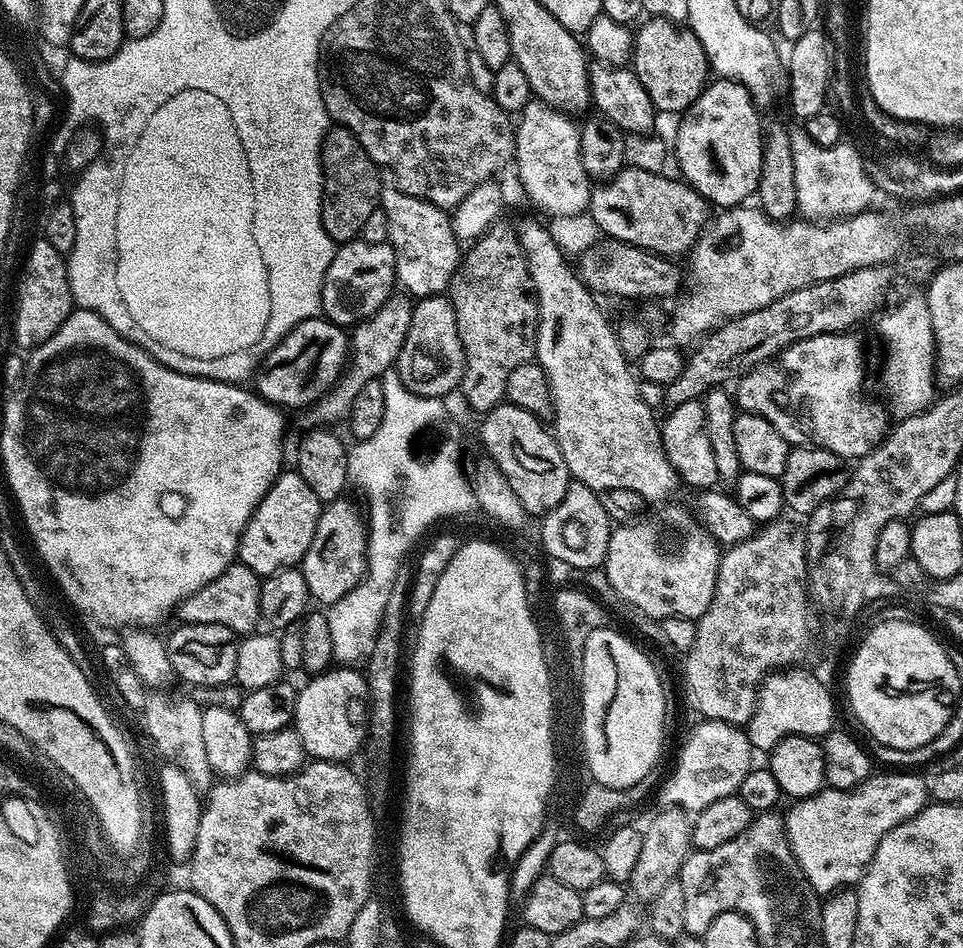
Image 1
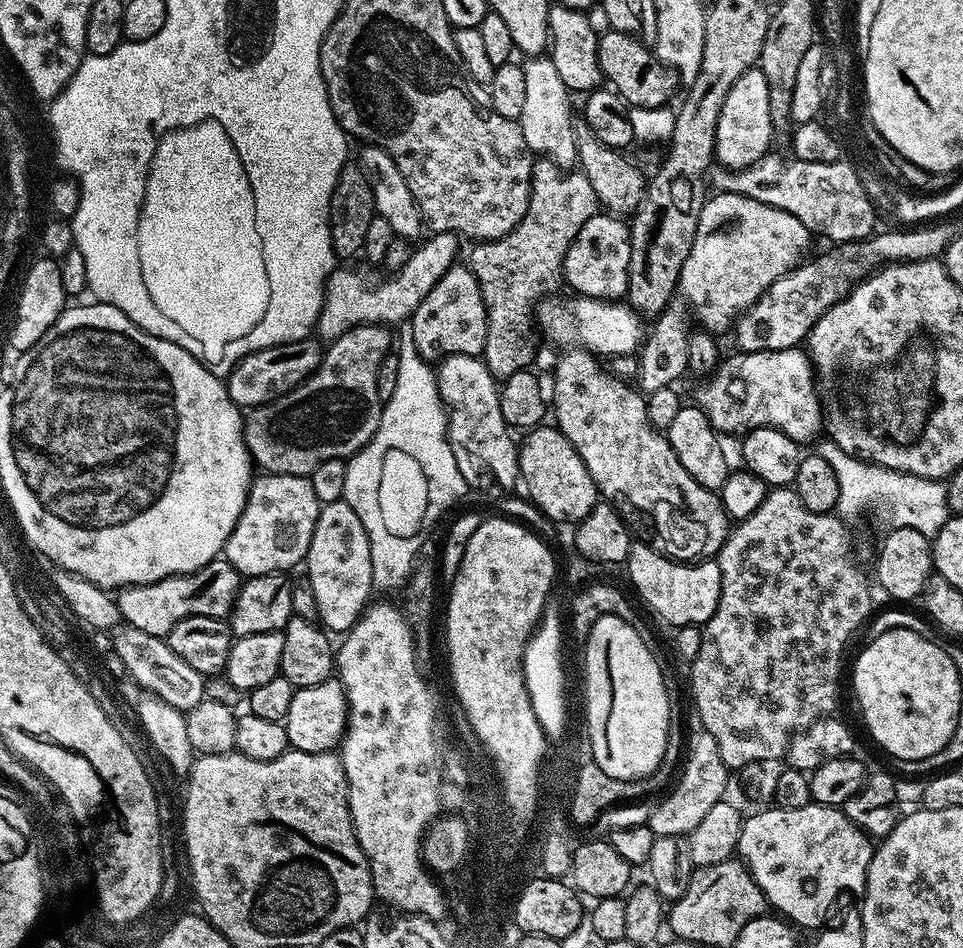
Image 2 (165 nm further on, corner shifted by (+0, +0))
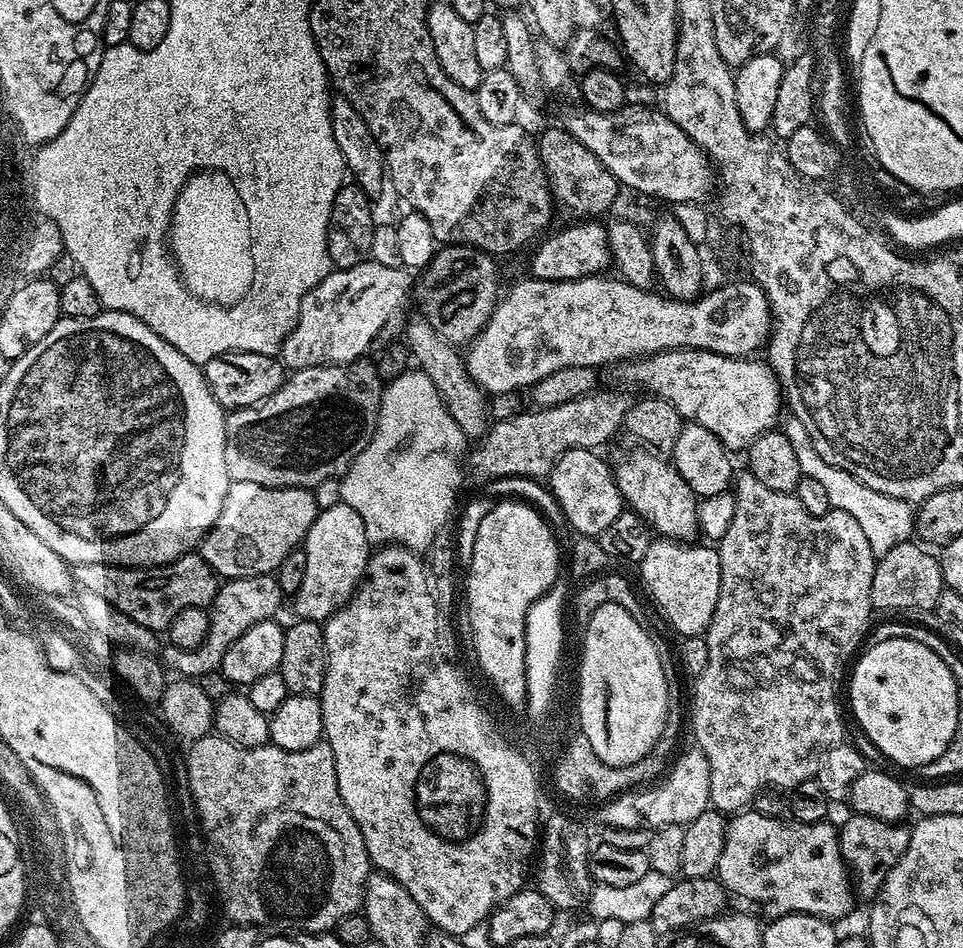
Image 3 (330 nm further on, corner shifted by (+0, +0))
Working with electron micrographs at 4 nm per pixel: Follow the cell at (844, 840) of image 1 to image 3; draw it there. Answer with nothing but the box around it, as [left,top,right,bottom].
[716,811,854,918]

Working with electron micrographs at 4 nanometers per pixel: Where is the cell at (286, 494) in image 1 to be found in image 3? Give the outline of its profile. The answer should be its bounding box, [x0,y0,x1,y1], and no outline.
[198,481,317,578]

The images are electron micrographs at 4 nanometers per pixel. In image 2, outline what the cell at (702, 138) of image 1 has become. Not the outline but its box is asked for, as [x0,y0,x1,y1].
[715,66,772,170]

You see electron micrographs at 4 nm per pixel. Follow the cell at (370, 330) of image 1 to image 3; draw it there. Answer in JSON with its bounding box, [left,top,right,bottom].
[224,358,382,489]

